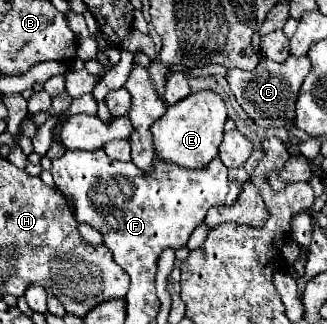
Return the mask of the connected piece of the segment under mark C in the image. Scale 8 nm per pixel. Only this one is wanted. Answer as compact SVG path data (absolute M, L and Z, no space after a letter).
M290 55L284 63L260 59L260 63L254 71L230 69L226 79L228 79L230 89L236 95L238 103L242 105L242 109L248 113L248 117L256 125L260 125L260 127L282 127L282 125L286 125L288 119L294 119L294 103L296 103L300 85L304 83L308 71L310 71L310 59L308 57Z

